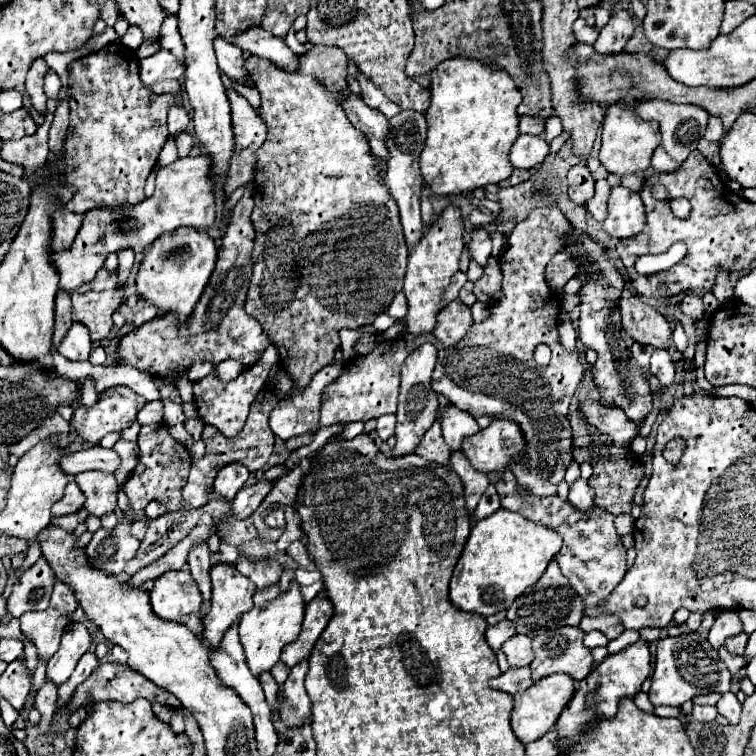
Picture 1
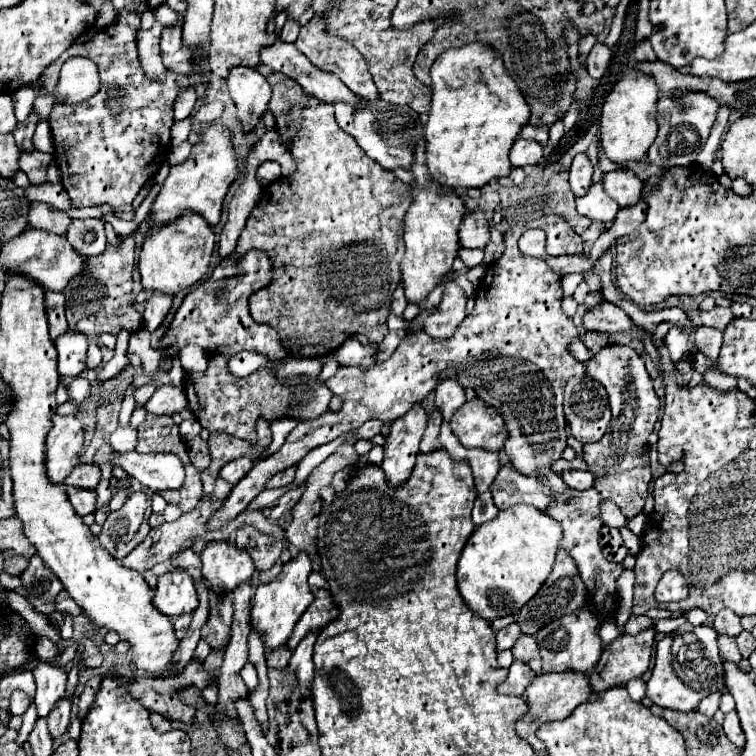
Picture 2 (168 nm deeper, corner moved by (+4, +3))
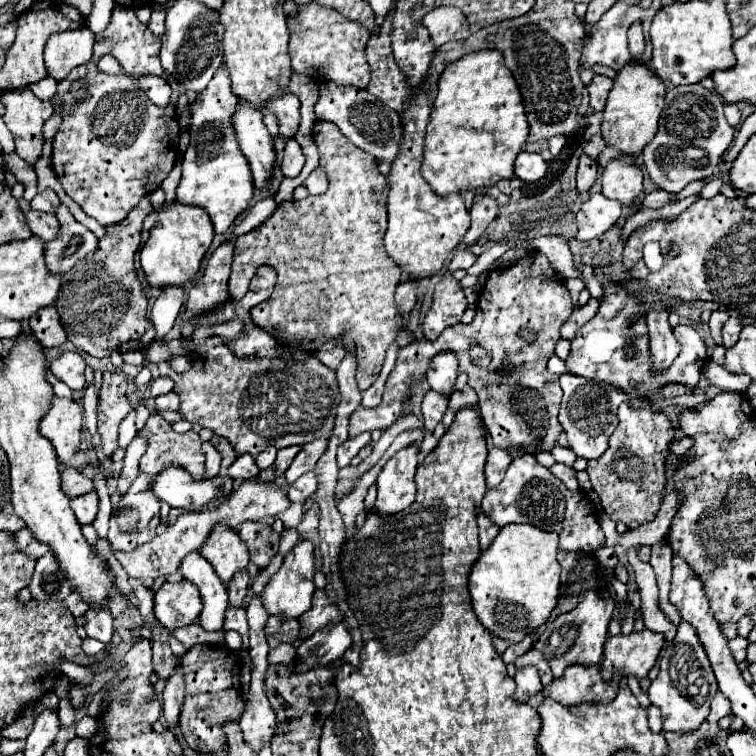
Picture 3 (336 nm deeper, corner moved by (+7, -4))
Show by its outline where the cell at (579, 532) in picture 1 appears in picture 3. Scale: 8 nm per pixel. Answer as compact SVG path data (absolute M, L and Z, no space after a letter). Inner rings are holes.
M531 454L517 456L511 462L505 480L485 494L481 512L499 528L513 522L523 522L523 524L527 522L531 526L535 526L535 522L541 522L545 530L559 534L561 550L585 550L589 554L595 554L595 550L605 540L595 510L587 500L587 496L579 490L571 492L565 484L561 484L561 480L557 480L557 476L553 476L545 466L541 466Z

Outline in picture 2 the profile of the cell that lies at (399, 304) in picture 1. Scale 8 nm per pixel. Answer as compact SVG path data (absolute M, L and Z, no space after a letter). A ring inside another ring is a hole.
M398 287L396 291L394 291L394 295L392 295L394 299L392 299L392 313L394 315L402 315L404 313L404 309L406 309L406 305L408 305L408 301L406 301L406 297L404 297L404 289L402 287Z

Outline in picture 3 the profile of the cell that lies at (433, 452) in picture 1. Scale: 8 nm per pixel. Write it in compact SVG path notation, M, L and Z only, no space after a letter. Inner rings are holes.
M429 390L425 394L421 408L423 408L423 422L425 422L427 432L433 432L437 422L441 422L445 408L447 408L447 400L449 400L447 394L439 394L439 392L433 392L433 390Z

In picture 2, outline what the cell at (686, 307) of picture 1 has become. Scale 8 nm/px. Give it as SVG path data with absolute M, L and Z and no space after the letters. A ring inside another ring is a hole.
M714 307L710 311L700 311L702 325L716 327L720 331L724 331L724 325L728 325L728 321L732 321L732 317L734 317L734 313L728 307Z

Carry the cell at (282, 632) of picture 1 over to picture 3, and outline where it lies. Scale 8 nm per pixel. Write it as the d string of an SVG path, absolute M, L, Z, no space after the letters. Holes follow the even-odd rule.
M309 540L297 542L297 546L285 556L283 566L275 576L271 576L269 584L261 592L261 598L265 600L265 608L273 616L283 616L283 618L299 618L303 612L311 608L311 598L315 592L313 584L313 574L315 574L315 546Z

